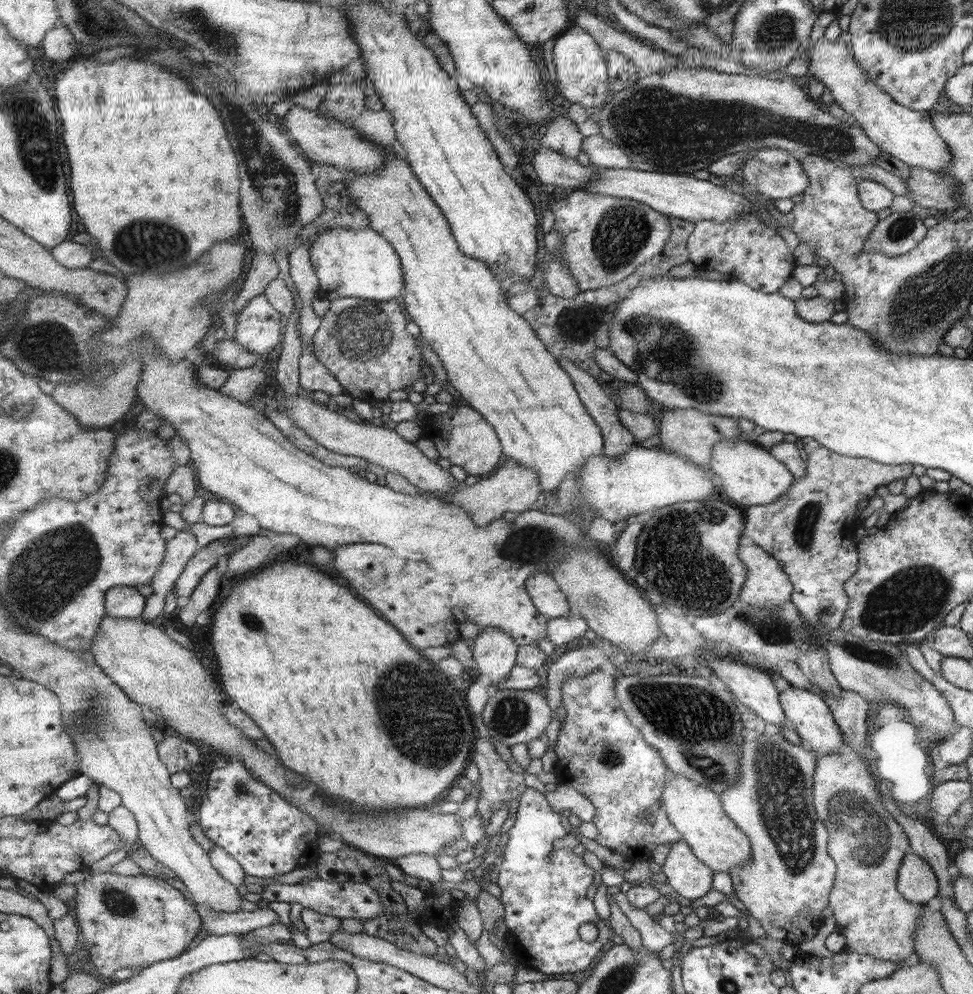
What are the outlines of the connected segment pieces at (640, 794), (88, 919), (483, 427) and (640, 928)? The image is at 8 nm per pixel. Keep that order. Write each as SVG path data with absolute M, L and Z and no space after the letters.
M628 666L615 668L613 676L595 671L585 677L569 677L561 686L565 717L554 746L557 760L552 772L556 781L571 784L594 806L595 815L590 822L598 830L594 838L595 844L621 854L627 862L632 863L647 861L655 846L678 841L680 834L677 834L676 827L668 821L664 807L659 803L668 772L664 760L661 759L660 752L648 746L643 735L628 721L627 715L616 701L615 682L627 671L630 671Z
M93 873L75 885L76 920L89 945L89 960L98 974L114 978L121 968L141 970L185 952L197 934L199 916L193 906L155 874L123 876Z
M465 404L449 406L447 412L427 417L427 423L421 429L420 438L429 439L435 445L439 457L447 458L451 465L463 468L467 475L479 476L497 469L502 454L500 439L491 424L485 422L471 407Z
M622 893L613 894L612 896L631 926L639 932L642 946L647 950L659 953L660 950L663 950L663 946L667 946L671 942L672 938L677 940L681 936L680 930L671 936L657 922L653 921L644 909L633 908L627 903L627 898Z

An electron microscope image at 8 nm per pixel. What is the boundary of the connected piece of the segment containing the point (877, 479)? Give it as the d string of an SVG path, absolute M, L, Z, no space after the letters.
M811 438L802 439L802 445L807 457L803 478L794 478L792 484L776 501L763 506L746 507L746 525L742 532L751 538L754 545L767 551L780 563L781 570L784 570L792 582L790 601L796 606L807 628L815 636L821 636L827 630L839 629L850 601L844 589L844 582L856 572L859 565L859 554L855 552L855 546L849 544L855 528L858 527L855 520L857 514L855 504L859 500L867 500L867 496L875 495L875 489L879 486L886 486L888 482L907 478L911 475L912 465L886 465L873 462L868 458L841 456Z

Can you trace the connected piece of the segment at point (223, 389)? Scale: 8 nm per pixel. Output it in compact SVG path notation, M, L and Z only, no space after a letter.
M233 369L227 377L226 383L217 388L220 393L235 399L237 402L245 403L251 400L255 388L261 384L265 375L260 369Z

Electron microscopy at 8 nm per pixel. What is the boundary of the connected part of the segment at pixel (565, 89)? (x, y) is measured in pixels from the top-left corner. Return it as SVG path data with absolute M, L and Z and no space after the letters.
M571 25L555 38L551 54L557 78L556 94L571 104L580 104L585 110L595 107L599 111L611 93L608 90L607 63L592 35L581 27Z

